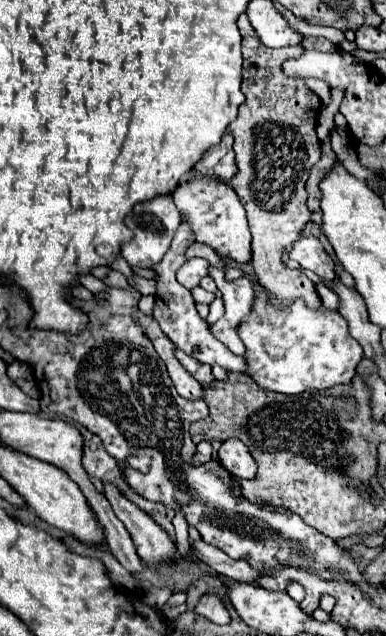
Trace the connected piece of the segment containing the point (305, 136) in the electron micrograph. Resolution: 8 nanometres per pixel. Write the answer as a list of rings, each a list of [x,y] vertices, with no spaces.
[[[240,16],[240,34],[242,34],[242,52],[244,52],[244,66],[242,66],[242,92],[246,96],[244,104],[240,104],[238,118],[228,126],[232,138],[234,138],[234,152],[236,152],[236,164],[238,174],[232,178],[230,186],[236,190],[248,218],[248,226],[252,232],[252,266],[260,280],[260,284],[270,292],[270,298],[274,304],[288,304],[290,300],[302,298],[310,308],[320,308],[320,298],[314,290],[314,284],[308,278],[300,278],[302,272],[290,270],[282,262],[282,252],[286,246],[296,242],[300,238],[302,228],[310,220],[310,212],[306,206],[306,180],[310,174],[310,168],[320,160],[320,140],[316,138],[316,122],[322,108],[320,98],[300,80],[288,78],[282,72],[282,64],[288,58],[302,56],[304,48],[266,48],[262,46],[256,30],[252,28],[248,16]]]

